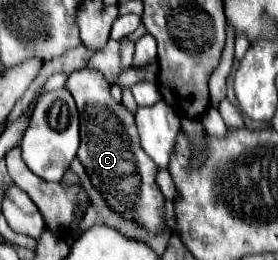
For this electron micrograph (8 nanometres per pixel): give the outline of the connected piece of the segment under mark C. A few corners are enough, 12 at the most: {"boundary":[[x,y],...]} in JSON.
{"boundary":[[93,69],[65,87],[77,157],[113,211],[163,231],[157,165]]}

